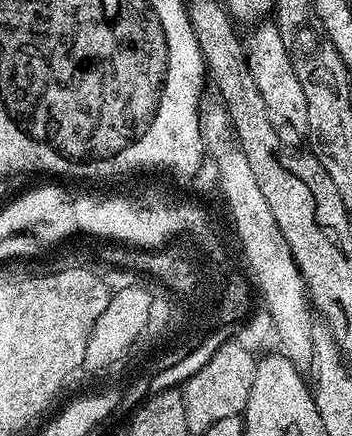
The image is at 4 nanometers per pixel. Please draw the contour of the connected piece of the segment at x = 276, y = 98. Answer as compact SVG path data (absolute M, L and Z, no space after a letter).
M258 22L252 31L253 44L250 47L248 44L247 58L251 77L259 89L259 97L263 97L263 105L267 105L271 125L275 125L275 133L279 133L282 145L294 149L300 148L306 142L309 133L307 100L303 88L299 85L299 77L295 77L295 65L291 65L287 45L283 45L283 37L279 37L276 22Z

